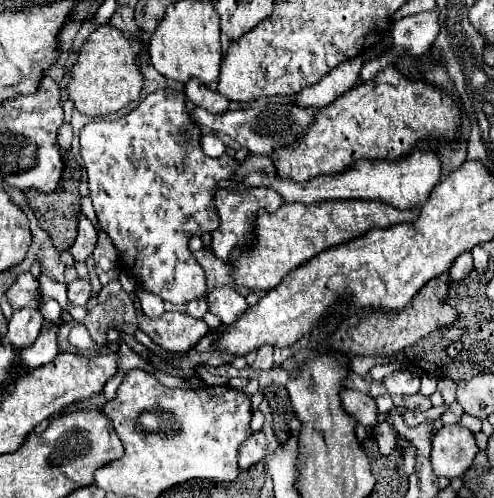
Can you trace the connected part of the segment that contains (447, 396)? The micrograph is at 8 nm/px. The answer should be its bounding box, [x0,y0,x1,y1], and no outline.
[438,379,456,403]

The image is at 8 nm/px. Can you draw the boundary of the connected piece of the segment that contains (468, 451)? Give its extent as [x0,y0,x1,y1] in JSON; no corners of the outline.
[432,425,476,477]

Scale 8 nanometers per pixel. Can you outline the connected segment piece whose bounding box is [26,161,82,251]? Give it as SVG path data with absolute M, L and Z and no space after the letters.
M66 161L64 177L60 181L60 187L54 193L42 193L36 189L26 191L26 199L30 203L30 209L34 211L40 227L48 231L48 235L50 235L50 239L58 251L70 249L74 239L76 239L76 227L78 227L78 215L80 215L80 203L82 203L82 197L78 193L80 179L76 179L76 177L82 177L80 163L78 161Z

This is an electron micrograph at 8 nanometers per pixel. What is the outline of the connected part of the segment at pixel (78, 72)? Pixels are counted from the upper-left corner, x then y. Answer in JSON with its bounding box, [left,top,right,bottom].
[68,23,144,117]

